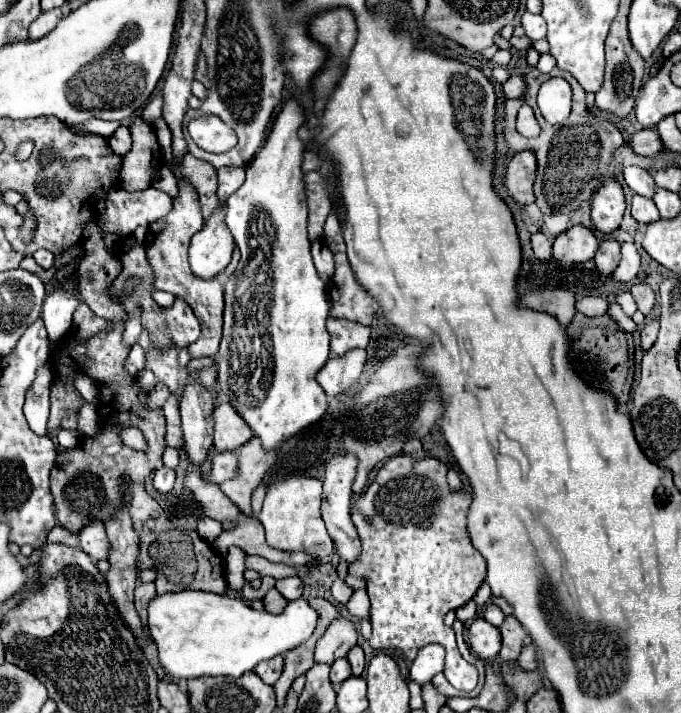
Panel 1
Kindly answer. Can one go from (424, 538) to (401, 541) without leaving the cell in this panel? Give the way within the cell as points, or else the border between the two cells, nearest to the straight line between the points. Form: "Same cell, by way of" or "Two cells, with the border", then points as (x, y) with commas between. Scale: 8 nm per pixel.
Same cell, by way of (413, 544)

